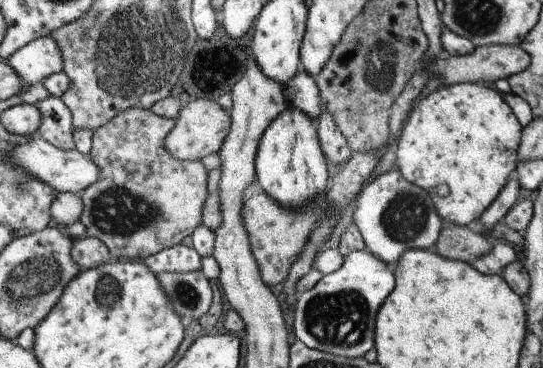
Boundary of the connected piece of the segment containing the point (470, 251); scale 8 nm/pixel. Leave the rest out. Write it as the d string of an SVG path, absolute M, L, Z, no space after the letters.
M444 223L441 235L433 249L446 259L462 260L472 264L474 260L490 253L494 241L475 233L466 226Z

